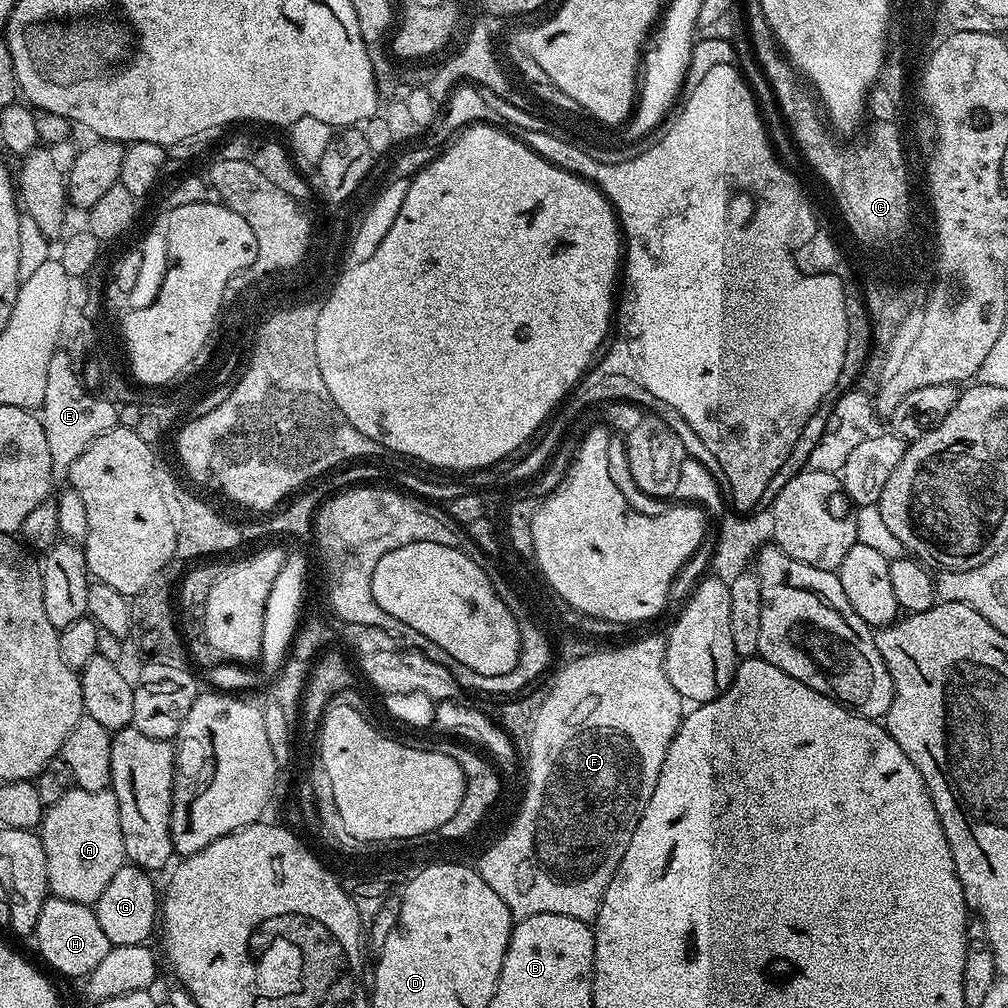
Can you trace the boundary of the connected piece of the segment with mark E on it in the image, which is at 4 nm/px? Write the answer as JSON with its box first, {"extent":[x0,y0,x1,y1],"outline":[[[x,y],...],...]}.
{"extent":[40,348,118,474],"outline":[[[58,348],[51,356],[49,369],[46,372],[45,398],[40,407],[40,417],[50,449],[52,470],[56,474],[67,473],[85,446],[92,444],[102,433],[117,427],[118,423],[117,405],[87,390],[79,371],[76,368],[74,370],[71,359],[73,359],[71,353],[64,348]]]}

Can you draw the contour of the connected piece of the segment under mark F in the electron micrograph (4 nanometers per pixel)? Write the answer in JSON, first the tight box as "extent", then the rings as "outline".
{"extent":[482,634,686,922],"outline":[[[648,634],[643,637],[640,643],[636,644],[636,648],[623,648],[620,652],[612,652],[612,656],[591,656],[588,660],[580,660],[580,664],[572,664],[572,668],[568,668],[568,672],[564,672],[564,676],[560,676],[560,680],[556,680],[556,692],[552,692],[552,696],[548,696],[548,704],[544,704],[540,708],[540,720],[535,720],[534,731],[532,732],[532,788],[522,792],[521,804],[524,805],[524,816],[519,816],[516,820],[516,829],[510,832],[505,840],[500,840],[500,845],[493,849],[489,856],[484,856],[484,876],[482,882],[486,882],[486,886],[490,886],[494,890],[494,894],[498,894],[498,898],[502,898],[502,902],[506,902],[506,906],[511,910],[513,917],[523,918],[525,916],[533,916],[534,914],[566,914],[566,918],[578,918],[585,922],[595,921],[600,909],[600,899],[606,894],[606,886],[610,882],[610,878],[614,878],[614,874],[622,862],[622,854],[626,854],[626,846],[630,846],[630,838],[646,810],[646,802],[650,802],[650,794],[654,794],[654,785],[658,782],[658,774],[662,774],[662,762],[666,762],[666,750],[676,736],[676,731],[680,729],[680,721],[686,715],[685,701],[681,700],[678,690],[674,690],[674,686],[670,686],[670,678],[666,678],[664,642],[665,637],[663,635],[649,636]]]}

